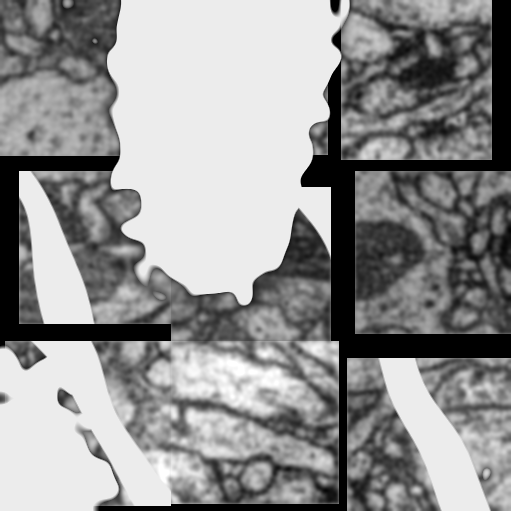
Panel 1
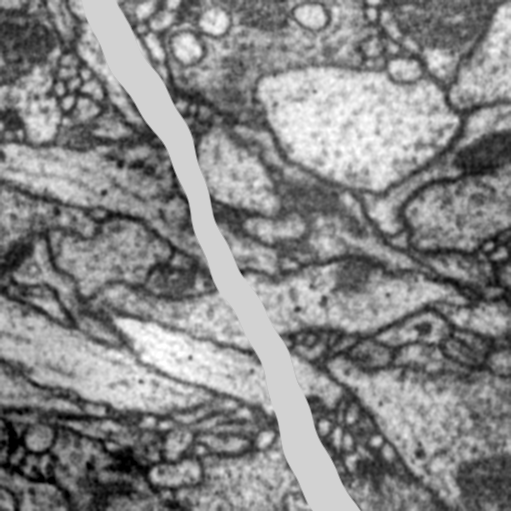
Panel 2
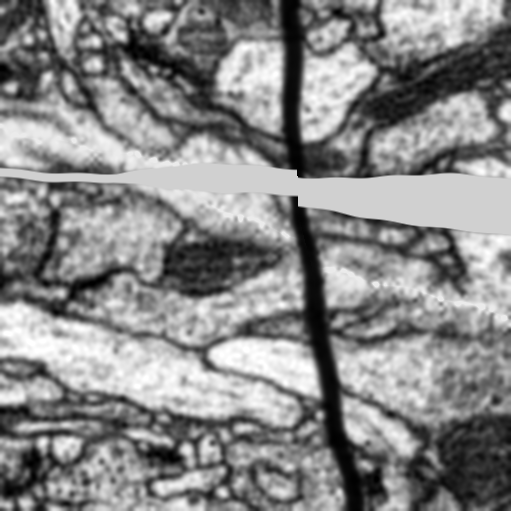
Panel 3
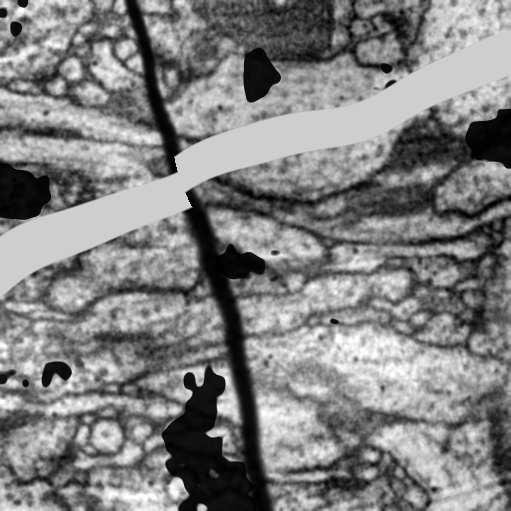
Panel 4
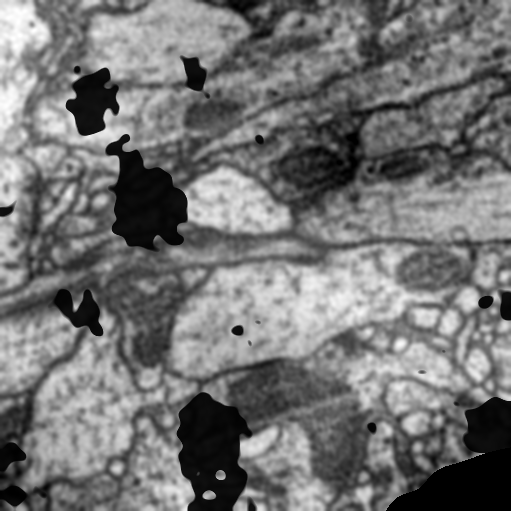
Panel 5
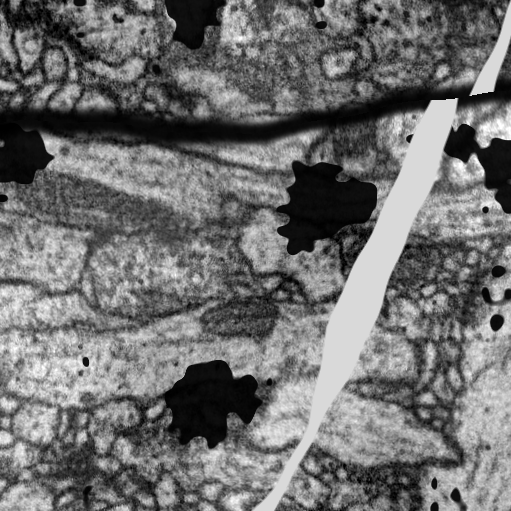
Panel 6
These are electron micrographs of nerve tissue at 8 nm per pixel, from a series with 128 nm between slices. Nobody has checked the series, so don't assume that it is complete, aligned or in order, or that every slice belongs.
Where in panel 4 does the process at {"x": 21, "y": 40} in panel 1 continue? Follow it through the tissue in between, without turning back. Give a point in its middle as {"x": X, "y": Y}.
{"x": 359, "y": 28}

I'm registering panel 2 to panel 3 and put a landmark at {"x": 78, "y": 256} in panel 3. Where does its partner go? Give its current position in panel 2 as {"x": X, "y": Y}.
{"x": 51, "y": 270}

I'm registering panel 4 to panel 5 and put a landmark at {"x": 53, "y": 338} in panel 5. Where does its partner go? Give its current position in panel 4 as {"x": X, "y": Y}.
{"x": 494, "y": 166}

